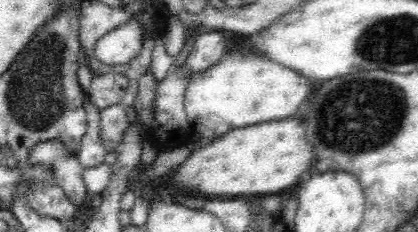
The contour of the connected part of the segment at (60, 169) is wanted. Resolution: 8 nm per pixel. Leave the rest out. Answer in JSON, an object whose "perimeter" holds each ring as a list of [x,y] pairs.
{"perimeter":[[[61,140],[40,141],[31,148],[28,161],[49,166],[57,185],[63,189],[69,202],[73,202],[77,209],[86,207],[89,194],[82,178],[84,168],[76,154],[67,153]]]}

